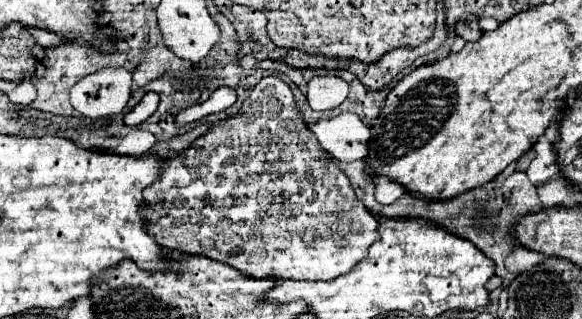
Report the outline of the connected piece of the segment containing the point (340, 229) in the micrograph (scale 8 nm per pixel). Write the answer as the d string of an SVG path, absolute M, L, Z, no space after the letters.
M277 75L263 77L255 85L251 95L245 99L241 111L235 117L213 125L213 129L209 129L201 139L197 139L189 149L185 149L183 153L179 153L173 159L169 159L167 161L167 169L163 169L163 179L155 181L155 185L151 185L151 189L145 189L143 195L145 195L145 201L151 201L151 205L143 207L143 215L149 217L149 221L151 221L149 231L155 235L155 239L161 245L165 245L167 249L181 251L181 253L207 255L211 259L217 259L221 263L227 263L227 265L239 269L241 273L247 273L251 277L309 279L309 281L335 279L335 277L339 277L343 273L349 273L361 259L365 259L369 245L379 239L379 233L377 233L379 223L377 223L377 219L365 207L353 207L351 209L351 203L361 203L361 201L355 197L355 191L353 191L349 179L345 175L341 175L337 165L331 161L331 155L319 145L315 135L307 129L305 121L299 115L299 109L295 105L295 99L293 99L293 93L291 93L289 85L283 79L279 79Z

